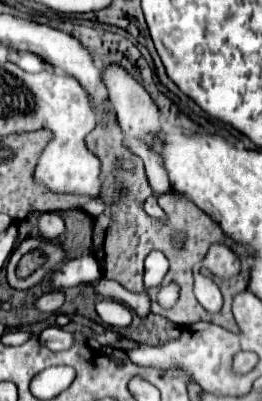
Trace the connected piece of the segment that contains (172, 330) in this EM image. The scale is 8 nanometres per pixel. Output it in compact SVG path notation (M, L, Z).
M133 314L133 322L127 328L119 328L119 334L127 340L141 342L141 344L163 344L167 340L179 338L181 328L171 324L171 320L151 314L147 318L139 318Z

